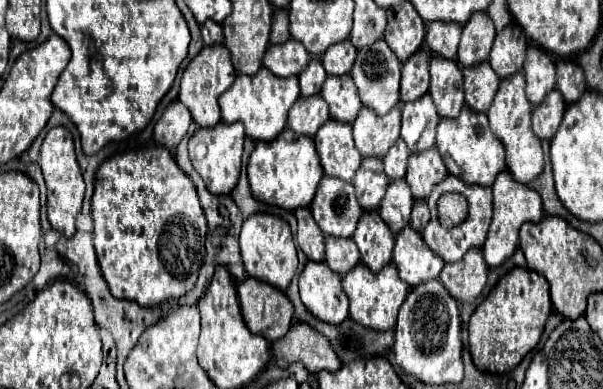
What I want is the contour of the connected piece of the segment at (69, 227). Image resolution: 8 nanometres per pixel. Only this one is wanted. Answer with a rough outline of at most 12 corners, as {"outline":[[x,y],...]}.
{"outline":[[66,127],[46,133],[38,159],[48,219],[74,235],[84,181]]}

